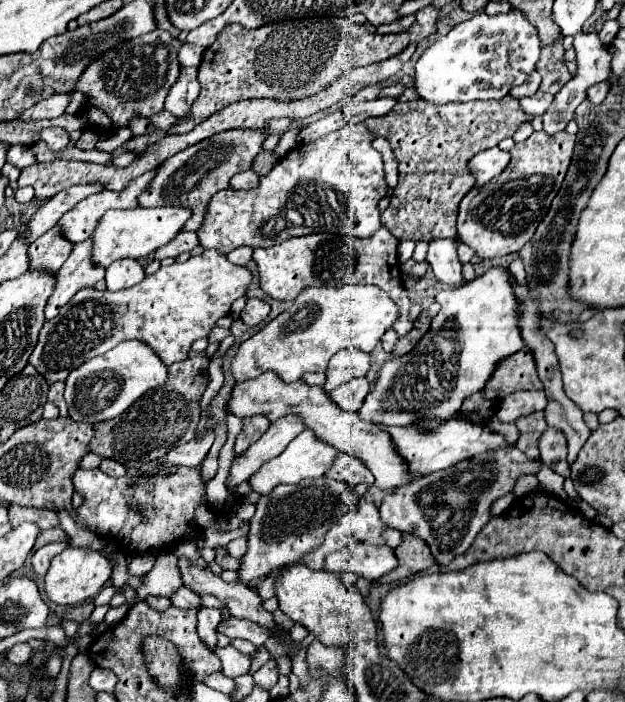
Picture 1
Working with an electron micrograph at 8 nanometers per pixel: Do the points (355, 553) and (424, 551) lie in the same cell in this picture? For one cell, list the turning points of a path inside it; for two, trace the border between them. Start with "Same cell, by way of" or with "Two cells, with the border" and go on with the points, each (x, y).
Two cells, with the border (378, 581), (379, 579), (381, 579), (381, 577), (384, 577), (386, 574), (389, 574), (398, 565), (394, 549)

